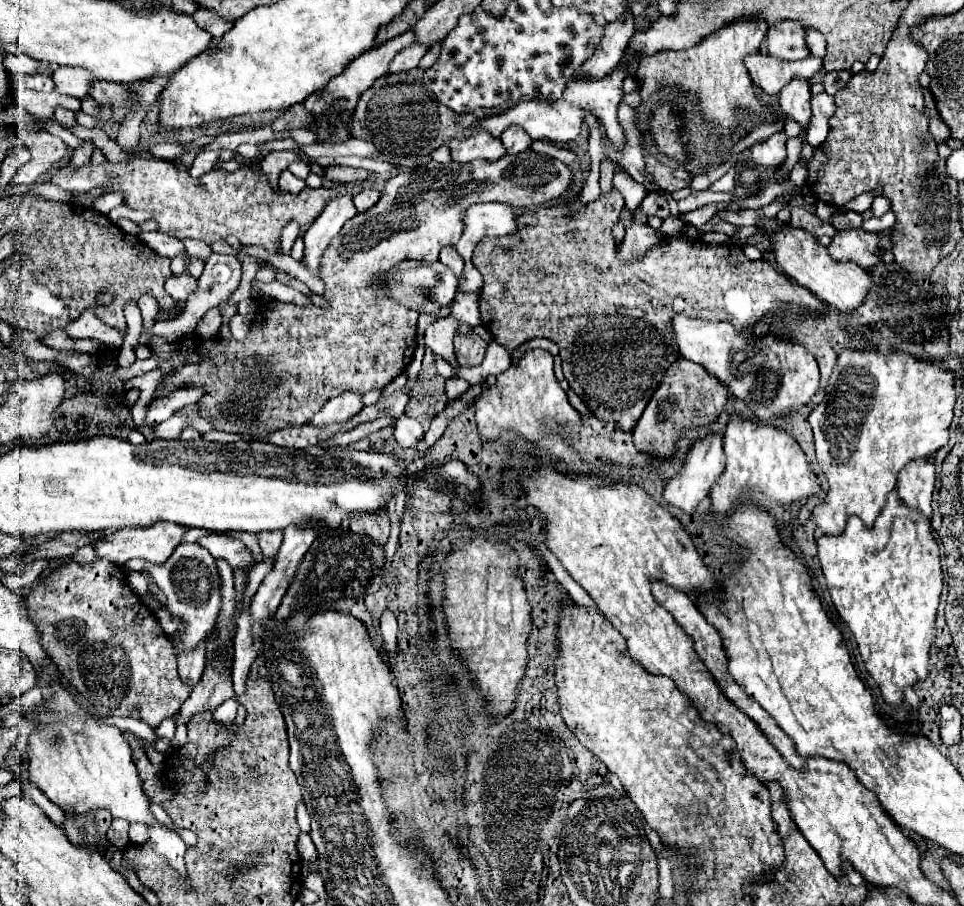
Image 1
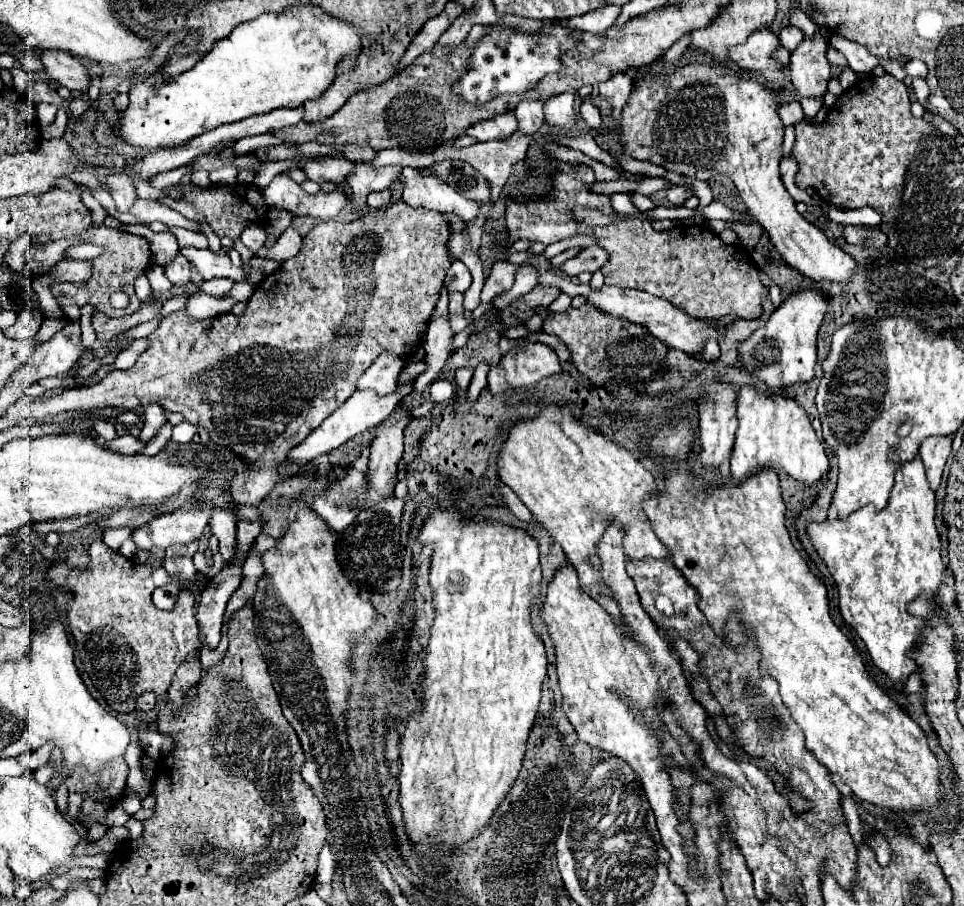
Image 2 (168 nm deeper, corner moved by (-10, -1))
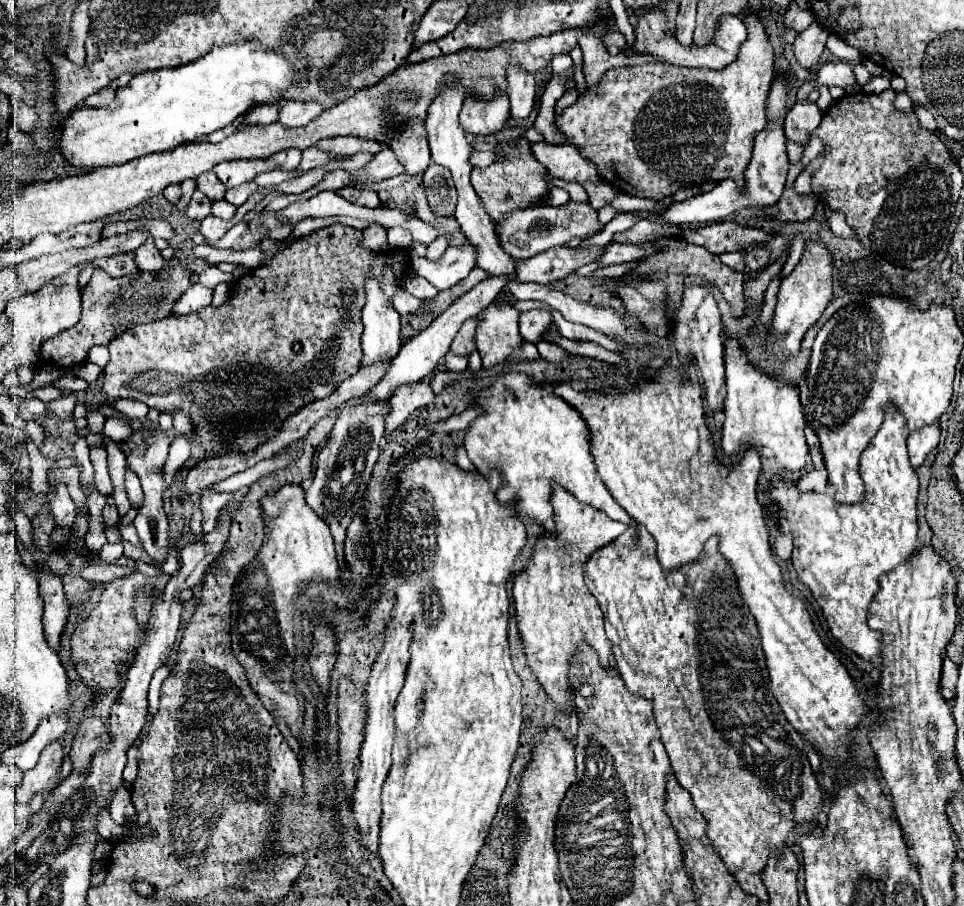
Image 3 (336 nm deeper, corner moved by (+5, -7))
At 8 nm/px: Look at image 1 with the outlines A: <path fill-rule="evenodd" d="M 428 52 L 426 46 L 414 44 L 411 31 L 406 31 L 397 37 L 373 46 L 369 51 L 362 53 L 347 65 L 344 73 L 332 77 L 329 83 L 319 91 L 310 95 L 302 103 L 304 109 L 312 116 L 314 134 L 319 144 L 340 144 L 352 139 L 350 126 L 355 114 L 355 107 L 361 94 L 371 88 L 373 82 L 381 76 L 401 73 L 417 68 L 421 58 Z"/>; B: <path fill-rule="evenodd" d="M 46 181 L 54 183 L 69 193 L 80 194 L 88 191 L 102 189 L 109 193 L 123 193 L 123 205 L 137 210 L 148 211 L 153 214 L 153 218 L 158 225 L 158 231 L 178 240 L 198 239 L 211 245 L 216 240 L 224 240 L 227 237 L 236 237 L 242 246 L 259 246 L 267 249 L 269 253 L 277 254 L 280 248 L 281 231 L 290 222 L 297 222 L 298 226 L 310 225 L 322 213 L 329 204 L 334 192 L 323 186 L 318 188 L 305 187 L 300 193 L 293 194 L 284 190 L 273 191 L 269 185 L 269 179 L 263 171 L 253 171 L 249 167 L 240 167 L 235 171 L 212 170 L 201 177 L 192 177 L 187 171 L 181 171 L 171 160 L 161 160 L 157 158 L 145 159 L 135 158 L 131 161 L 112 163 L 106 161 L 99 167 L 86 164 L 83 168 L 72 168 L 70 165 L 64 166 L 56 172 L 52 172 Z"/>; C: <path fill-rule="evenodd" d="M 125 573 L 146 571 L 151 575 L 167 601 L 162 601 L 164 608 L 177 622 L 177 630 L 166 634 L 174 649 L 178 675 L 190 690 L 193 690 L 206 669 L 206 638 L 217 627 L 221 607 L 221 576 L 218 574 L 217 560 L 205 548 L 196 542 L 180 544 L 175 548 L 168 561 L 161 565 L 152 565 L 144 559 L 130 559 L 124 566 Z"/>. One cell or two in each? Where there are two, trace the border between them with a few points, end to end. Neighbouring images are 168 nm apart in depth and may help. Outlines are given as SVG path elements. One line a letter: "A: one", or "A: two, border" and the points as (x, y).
A: two, border (413, 44), (405, 47), (388, 64), (388, 73)
B: one
C: two, border (205, 642), (200, 642), (193, 649), (184, 651), (176, 657)

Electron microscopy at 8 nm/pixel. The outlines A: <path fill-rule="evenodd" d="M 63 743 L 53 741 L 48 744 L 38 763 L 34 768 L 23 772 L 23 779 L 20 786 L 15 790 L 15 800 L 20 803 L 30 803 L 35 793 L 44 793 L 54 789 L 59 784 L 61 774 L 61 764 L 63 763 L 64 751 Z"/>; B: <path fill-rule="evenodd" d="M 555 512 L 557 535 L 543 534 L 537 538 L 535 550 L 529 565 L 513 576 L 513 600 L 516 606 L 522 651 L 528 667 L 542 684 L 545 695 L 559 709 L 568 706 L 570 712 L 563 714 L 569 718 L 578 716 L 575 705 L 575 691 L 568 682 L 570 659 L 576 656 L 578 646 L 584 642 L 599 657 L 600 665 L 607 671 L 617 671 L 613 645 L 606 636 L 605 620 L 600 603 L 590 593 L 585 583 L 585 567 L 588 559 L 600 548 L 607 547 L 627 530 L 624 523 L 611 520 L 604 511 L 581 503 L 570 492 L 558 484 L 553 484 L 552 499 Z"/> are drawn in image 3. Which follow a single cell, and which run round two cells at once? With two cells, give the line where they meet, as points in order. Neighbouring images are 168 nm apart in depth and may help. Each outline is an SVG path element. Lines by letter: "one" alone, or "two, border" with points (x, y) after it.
A: one
B: one

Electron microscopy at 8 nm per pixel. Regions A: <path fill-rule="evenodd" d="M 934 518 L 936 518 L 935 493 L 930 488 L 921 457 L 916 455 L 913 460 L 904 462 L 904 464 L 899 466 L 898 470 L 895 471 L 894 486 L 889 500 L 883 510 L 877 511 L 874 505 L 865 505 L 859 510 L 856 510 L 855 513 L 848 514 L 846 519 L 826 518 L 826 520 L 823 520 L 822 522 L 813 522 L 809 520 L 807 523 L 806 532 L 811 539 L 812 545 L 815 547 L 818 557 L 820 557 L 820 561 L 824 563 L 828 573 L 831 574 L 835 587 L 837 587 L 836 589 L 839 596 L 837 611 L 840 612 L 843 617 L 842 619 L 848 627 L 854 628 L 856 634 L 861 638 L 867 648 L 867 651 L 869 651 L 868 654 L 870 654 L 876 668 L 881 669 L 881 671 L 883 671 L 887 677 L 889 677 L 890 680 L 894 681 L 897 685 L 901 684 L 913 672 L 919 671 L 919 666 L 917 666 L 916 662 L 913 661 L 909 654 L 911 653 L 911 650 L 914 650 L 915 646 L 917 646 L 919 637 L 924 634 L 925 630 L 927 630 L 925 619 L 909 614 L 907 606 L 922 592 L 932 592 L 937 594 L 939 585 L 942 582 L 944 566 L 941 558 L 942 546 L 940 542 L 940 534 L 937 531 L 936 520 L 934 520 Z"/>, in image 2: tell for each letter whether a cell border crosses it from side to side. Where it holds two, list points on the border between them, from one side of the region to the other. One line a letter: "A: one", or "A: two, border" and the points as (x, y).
A: one

